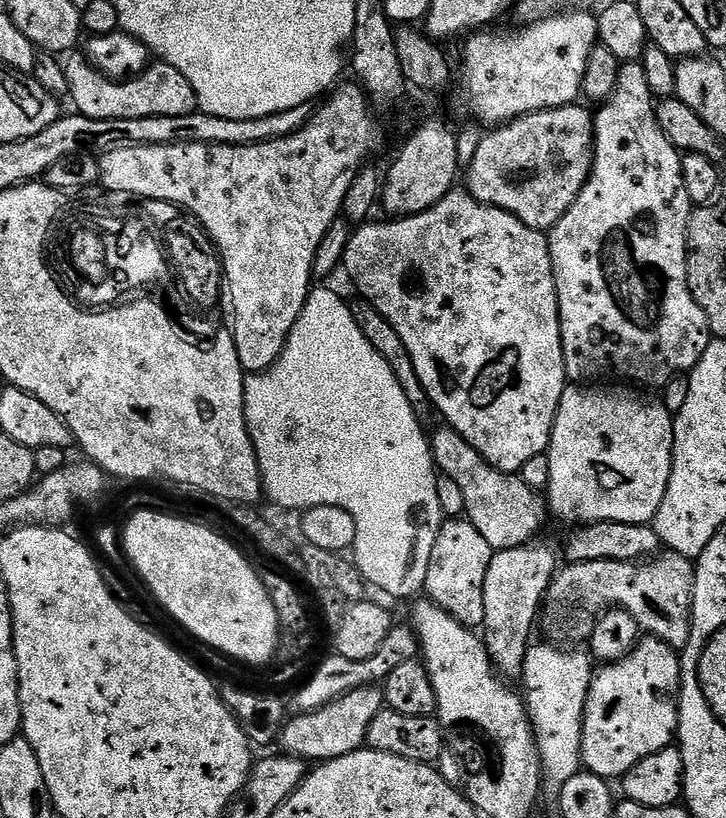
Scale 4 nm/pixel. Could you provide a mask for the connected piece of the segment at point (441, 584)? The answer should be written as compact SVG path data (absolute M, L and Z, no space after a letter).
M462 518L447 519L441 525L434 549L431 550L424 583L427 597L463 626L481 627L485 614L486 570L489 569L493 555L494 549L474 525Z

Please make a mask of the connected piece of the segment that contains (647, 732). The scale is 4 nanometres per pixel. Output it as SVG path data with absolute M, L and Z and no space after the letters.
M655 638L641 639L626 658L614 664L603 665L593 675L584 707L584 729L580 742L581 765L595 776L622 778L634 765L642 762L642 758L669 747L676 734L676 687L680 684L680 672L682 673L681 657L672 645Z

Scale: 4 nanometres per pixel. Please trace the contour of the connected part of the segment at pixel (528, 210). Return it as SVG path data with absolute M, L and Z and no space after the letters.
M569 106L566 108L548 108L545 112L531 112L529 116L519 116L516 120L509 120L507 124L501 124L485 131L481 138L481 144L478 146L478 152L474 160L466 168L468 174L467 191L476 199L479 204L488 204L491 208L501 208L510 214L514 214L525 224L537 230L551 230L552 227L560 221L570 210L572 203L578 198L578 194L584 189L584 183L592 173L592 149L594 147L594 116L590 111L580 108L581 106Z

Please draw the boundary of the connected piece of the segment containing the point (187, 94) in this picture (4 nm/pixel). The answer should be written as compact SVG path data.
M76 55L67 57L68 64L66 60L63 69L68 80L67 95L72 96L75 111L85 120L141 120L155 116L190 116L197 111L196 95L190 82L186 82L174 66L156 62L132 80L110 80L96 71L83 55Z

